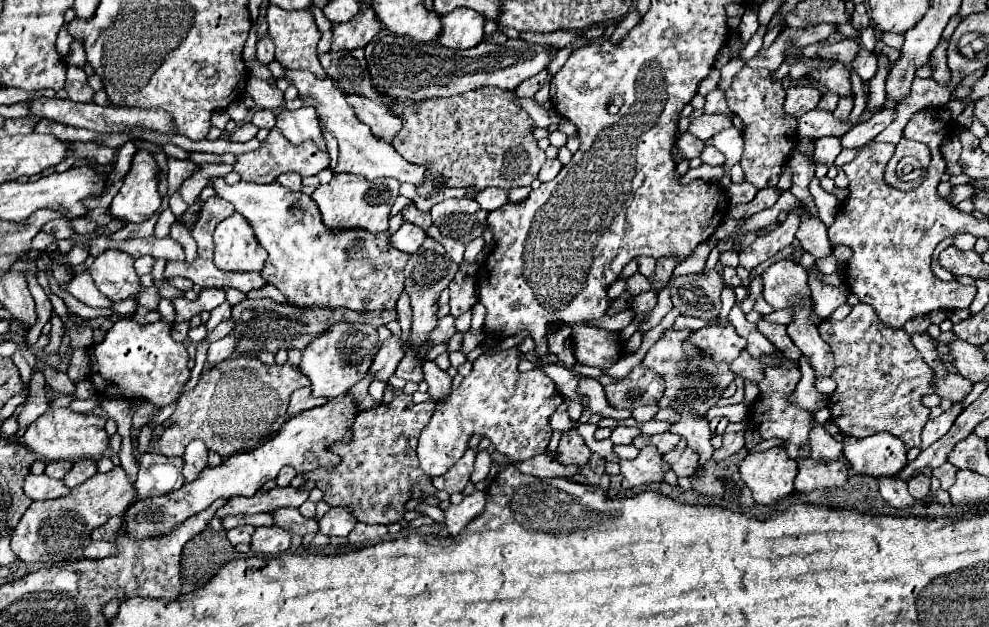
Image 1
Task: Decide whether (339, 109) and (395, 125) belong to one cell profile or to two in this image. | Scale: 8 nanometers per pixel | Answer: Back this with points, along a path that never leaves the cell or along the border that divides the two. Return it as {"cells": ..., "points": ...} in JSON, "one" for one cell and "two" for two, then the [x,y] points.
{"cells":"two","points":[[346,94],[346,101],[354,108],[358,119],[370,127],[372,133],[378,139],[381,139],[381,142],[391,143]]}

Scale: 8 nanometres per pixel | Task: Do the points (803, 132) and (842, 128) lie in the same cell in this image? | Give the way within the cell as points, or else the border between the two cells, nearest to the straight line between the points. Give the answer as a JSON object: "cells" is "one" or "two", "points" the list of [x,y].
{"cells":"one","points":[[822,130]]}

